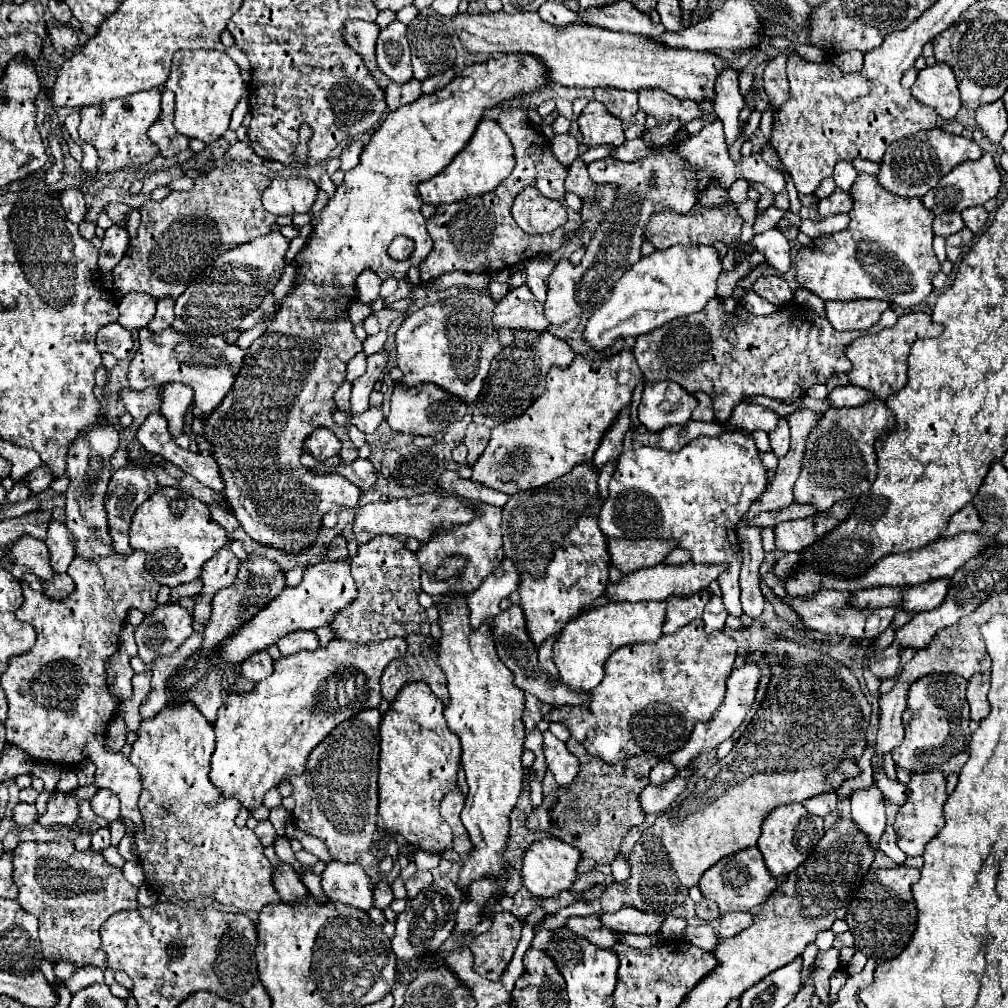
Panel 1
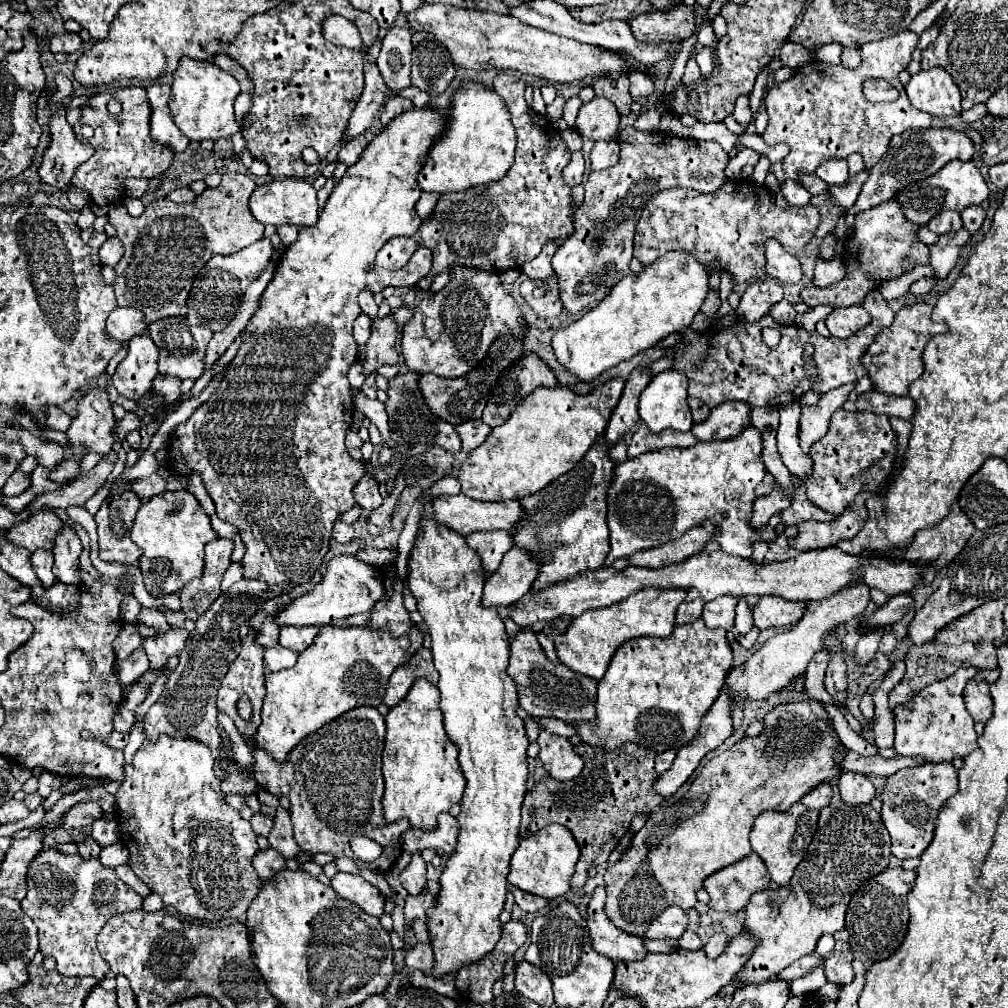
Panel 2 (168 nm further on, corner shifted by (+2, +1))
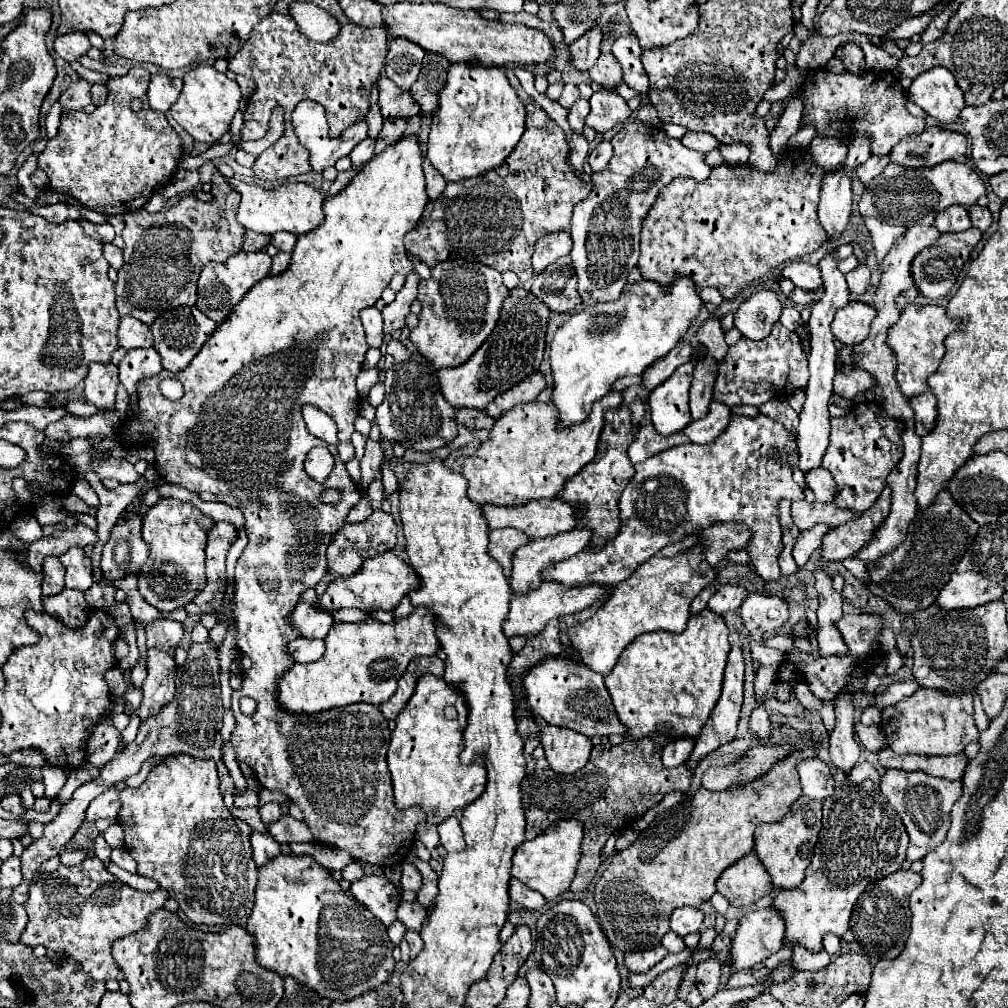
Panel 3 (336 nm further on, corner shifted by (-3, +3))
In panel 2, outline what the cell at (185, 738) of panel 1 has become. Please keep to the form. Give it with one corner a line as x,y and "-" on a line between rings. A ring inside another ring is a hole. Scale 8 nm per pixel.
161,735
157,743
145,741
135,753
133,763
125,767
125,779
115,793
117,821
121,823
121,843
129,849
129,867
165,905
199,921
239,921
259,893
261,881
251,867
251,859
259,851
259,845
251,823
241,819
239,813
223,801
219,789
221,779
215,775
213,767
213,751
193,739
171,739

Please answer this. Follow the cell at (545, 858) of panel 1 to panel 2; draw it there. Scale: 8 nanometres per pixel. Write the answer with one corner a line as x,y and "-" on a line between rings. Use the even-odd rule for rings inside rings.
549,825
529,839
521,839
517,851
511,857
509,883
545,899
561,897
569,891
569,879
575,873
575,863
579,859
579,847
573,839
573,833
561,825

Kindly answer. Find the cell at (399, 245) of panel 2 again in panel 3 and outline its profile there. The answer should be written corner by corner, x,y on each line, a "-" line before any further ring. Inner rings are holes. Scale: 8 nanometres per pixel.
506,67
506,77
526,107
526,131
504,165
480,177
448,183
438,201
428,201
418,227
406,239
406,251
428,267
462,253
500,273
514,271
520,281
528,281
534,275
530,257
536,241
550,231
564,231
574,205
592,191
592,185
578,179
566,165
570,153
566,133
526,95
512,67

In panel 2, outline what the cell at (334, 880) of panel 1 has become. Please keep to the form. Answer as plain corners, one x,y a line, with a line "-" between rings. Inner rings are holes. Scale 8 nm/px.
337,873
333,877
331,887
343,897
353,903
357,903
365,913
373,917
381,917
385,913
383,903
385,897
377,887
373,887
369,881
365,881
361,875
349,875
349,873

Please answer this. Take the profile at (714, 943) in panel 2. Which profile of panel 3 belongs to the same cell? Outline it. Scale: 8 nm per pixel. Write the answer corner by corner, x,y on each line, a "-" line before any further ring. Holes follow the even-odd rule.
716,953
710,955
706,961
702,961
698,965
698,971
696,971
696,987
700,989
700,993
702,993
704,999
712,997
718,991
720,971
722,971
722,961
720,961
720,957

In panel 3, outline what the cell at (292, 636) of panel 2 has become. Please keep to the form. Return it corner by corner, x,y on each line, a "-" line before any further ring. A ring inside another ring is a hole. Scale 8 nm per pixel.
302,601
298,603
295,612
290,618
294,625
290,627
296,629
304,639
324,639
326,633
330,631
330,625
334,623
330,613
322,613
314,609
314,605

